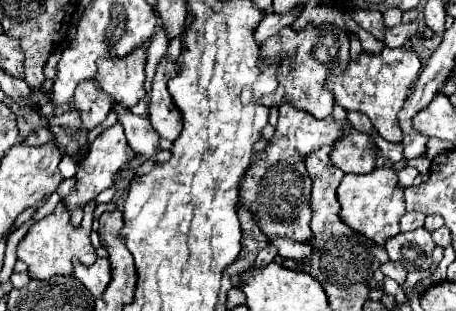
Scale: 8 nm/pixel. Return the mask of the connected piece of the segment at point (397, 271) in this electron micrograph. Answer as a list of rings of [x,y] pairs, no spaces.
[[[387,261],[387,263],[383,263],[383,265],[381,265],[381,271],[385,273],[385,277],[395,279],[399,285],[403,285],[403,283],[405,283],[407,269],[405,269],[405,267],[401,267],[401,263],[397,263],[397,261]]]

